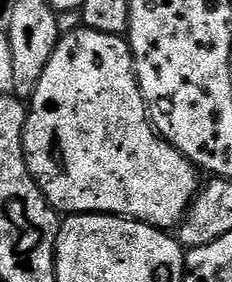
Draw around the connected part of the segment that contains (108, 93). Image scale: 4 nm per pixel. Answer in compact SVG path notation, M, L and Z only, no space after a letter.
M83 27L69 33L67 30L56 44L54 55L50 55L50 63L46 63L42 79L38 79L27 110L24 158L30 175L53 209L64 215L109 213L111 217L126 217L165 231L183 221L202 181L196 178L196 166L152 128L138 87L132 48L124 37Z

